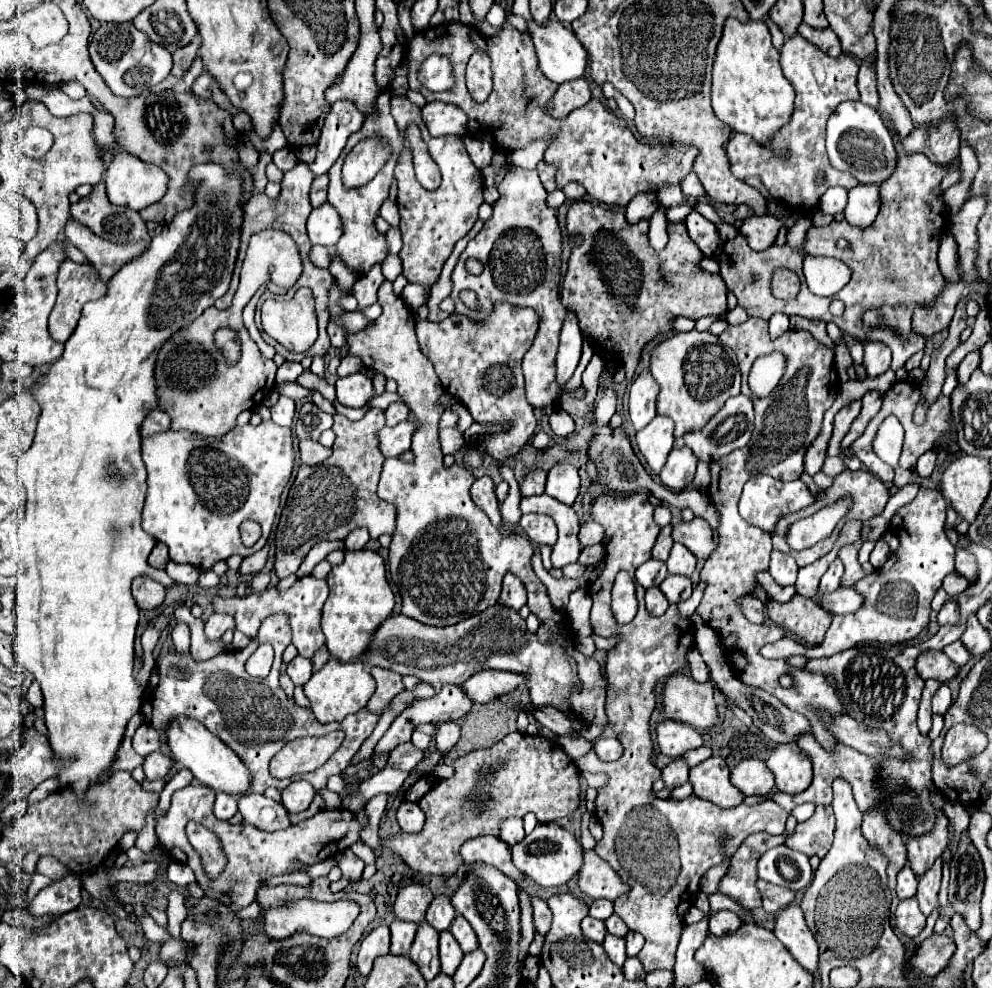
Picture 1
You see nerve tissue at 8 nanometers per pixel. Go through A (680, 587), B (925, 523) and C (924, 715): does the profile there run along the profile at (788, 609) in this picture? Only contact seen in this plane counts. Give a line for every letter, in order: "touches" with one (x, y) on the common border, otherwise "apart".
A: apart
B: touches (811, 645)
C: apart

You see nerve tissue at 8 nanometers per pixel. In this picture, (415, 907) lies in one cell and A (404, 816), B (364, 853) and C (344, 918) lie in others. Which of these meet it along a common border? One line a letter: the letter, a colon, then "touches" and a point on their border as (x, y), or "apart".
A: apart
B: apart
C: apart

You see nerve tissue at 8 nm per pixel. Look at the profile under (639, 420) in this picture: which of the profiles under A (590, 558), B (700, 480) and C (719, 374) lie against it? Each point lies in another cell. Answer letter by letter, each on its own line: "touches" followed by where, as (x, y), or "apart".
A: apart
B: apart
C: touches (656, 387)

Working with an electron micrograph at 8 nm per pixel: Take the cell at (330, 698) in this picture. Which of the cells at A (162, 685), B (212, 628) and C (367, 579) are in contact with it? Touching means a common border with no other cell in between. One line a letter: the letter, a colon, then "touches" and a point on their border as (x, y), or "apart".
A: touches (333, 721)
B: apart
C: touches (342, 660)

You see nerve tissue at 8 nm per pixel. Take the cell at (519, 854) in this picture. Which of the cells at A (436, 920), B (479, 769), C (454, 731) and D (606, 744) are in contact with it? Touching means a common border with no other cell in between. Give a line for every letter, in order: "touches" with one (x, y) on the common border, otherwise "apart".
A: apart
B: touches (546, 822)
C: apart
D: apart

